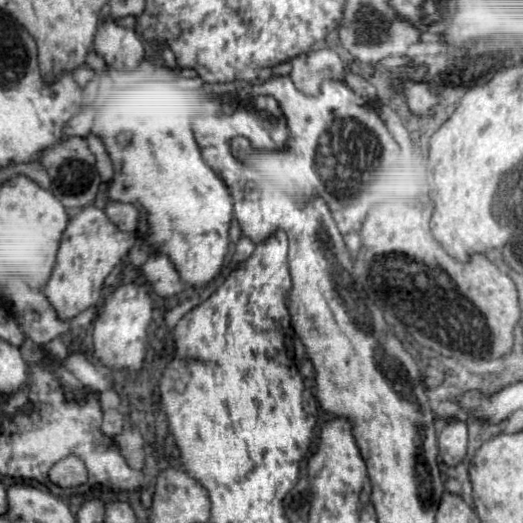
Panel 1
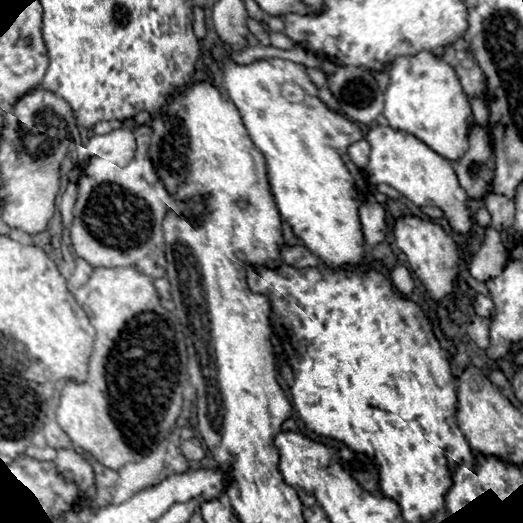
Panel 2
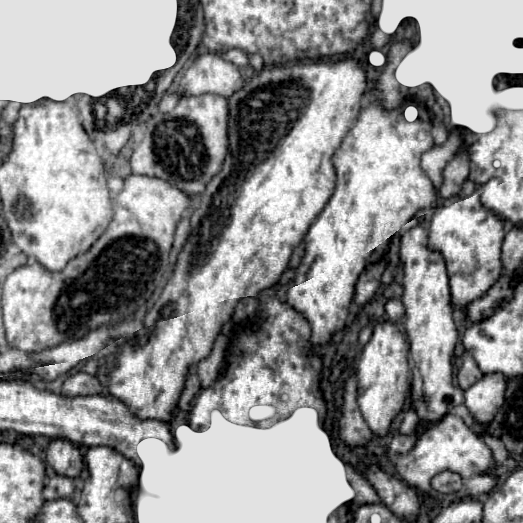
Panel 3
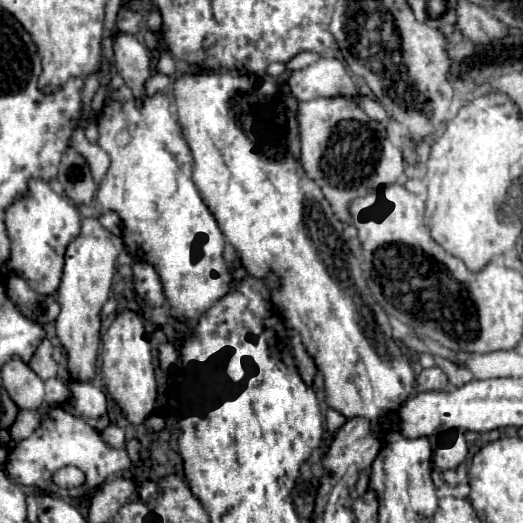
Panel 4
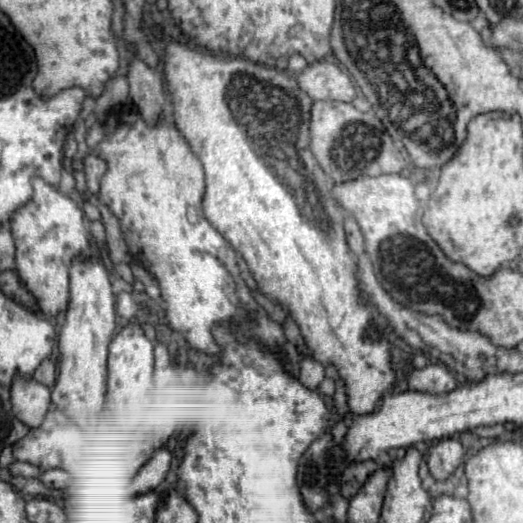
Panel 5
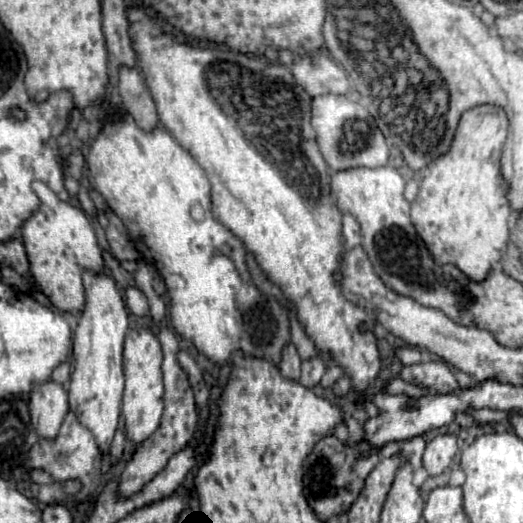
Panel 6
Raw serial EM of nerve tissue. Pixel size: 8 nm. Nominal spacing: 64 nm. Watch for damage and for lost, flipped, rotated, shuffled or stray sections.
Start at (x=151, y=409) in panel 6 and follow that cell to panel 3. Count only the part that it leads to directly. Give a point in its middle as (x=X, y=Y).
(x=383, y=381)

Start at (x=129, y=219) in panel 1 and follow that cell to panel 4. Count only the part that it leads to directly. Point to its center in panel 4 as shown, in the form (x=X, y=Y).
(x=112, y=221)

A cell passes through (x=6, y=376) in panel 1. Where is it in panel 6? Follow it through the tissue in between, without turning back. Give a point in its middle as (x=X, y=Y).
(x=49, y=406)

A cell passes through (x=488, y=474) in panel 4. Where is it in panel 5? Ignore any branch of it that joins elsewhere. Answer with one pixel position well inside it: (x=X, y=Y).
(x=515, y=505)

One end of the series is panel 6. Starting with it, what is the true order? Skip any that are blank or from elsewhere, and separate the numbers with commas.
6, 5, 3, 4, 2, 1

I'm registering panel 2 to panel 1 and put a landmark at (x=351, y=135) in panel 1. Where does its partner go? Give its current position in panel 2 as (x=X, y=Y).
(x=105, y=200)

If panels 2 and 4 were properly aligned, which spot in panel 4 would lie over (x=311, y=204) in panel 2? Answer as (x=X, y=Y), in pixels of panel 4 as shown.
(x=187, y=234)

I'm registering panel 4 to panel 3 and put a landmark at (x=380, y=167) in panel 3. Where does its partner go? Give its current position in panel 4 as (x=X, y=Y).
(x=152, y=171)

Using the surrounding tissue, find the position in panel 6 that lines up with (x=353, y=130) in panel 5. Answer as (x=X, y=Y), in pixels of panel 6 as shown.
(x=350, y=125)

